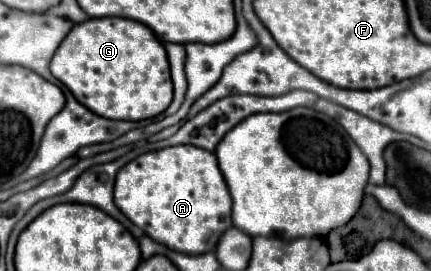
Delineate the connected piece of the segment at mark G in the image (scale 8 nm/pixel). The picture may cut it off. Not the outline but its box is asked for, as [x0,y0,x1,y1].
[51,17,173,121]

